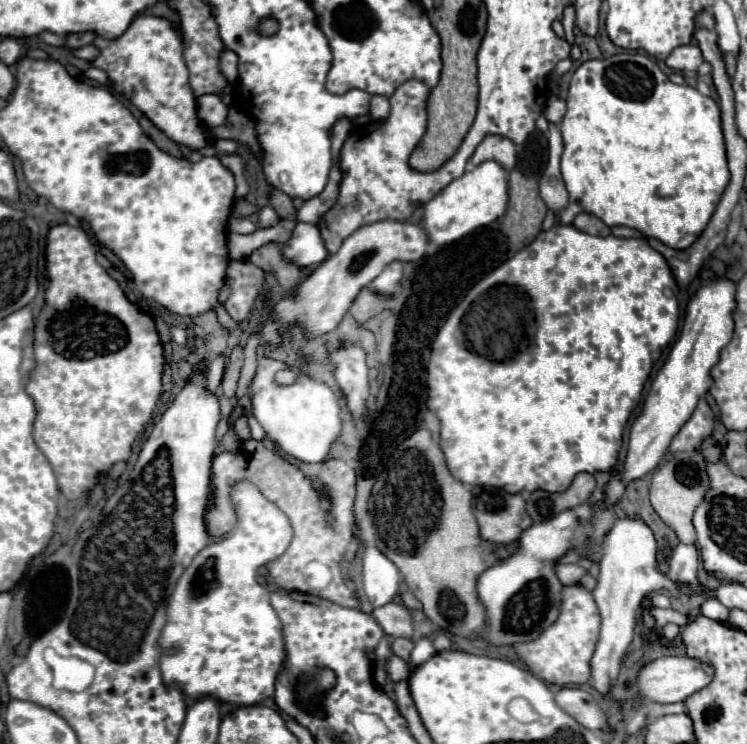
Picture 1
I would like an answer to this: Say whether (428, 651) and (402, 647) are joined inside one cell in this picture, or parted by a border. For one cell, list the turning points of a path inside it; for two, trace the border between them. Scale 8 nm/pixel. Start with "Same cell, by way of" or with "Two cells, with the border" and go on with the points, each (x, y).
Two cells, with the border (409, 662), (410, 654), (414, 649), (415, 643)

